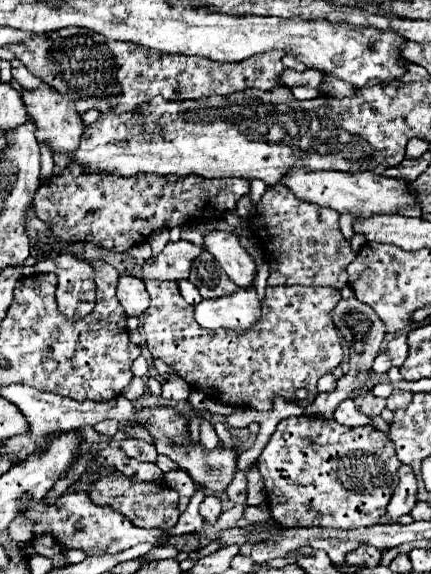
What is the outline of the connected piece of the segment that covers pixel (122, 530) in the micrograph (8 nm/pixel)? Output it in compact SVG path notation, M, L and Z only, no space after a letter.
M69 492L57 498L55 504L47 504L45 498L43 502L31 502L27 494L19 498L19 504L25 508L19 516L33 520L33 534L51 534L55 542L63 544L63 548L79 548L87 556L105 556L105 554L119 554L135 544L149 542L157 544L161 538L165 538L163 546L175 546L181 552L191 552L197 550L199 544L205 540L203 534L189 532L181 536L165 536L165 530L161 528L139 528L135 526L129 518L123 518L117 510L111 510L111 506L95 506L89 498L87 492Z

